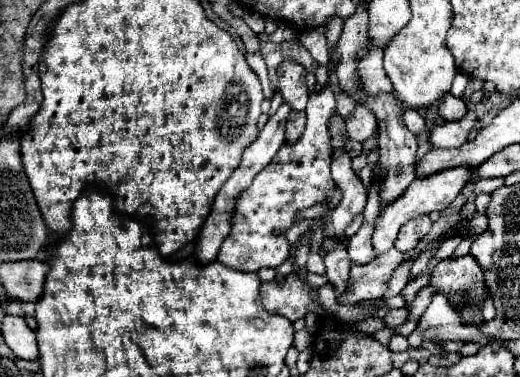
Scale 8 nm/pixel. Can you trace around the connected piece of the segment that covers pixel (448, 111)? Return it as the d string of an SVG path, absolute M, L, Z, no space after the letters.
M447 94L443 96L443 100L439 102L439 116L447 122L455 122L455 120L461 120L467 112L467 106L463 100Z

